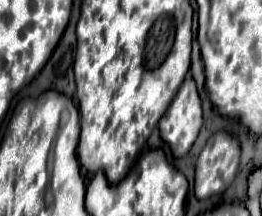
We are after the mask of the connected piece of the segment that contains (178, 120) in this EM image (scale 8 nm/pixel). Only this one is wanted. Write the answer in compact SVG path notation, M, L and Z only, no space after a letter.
M186 75L186 81L180 85L170 109L164 113L158 123L160 137L170 145L174 157L184 157L192 143L198 137L202 127L202 101L196 91L192 75Z

